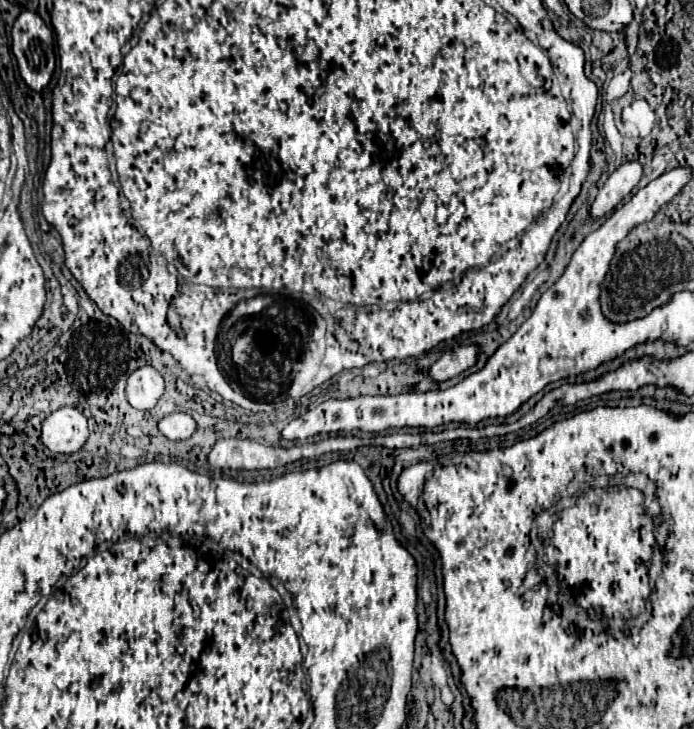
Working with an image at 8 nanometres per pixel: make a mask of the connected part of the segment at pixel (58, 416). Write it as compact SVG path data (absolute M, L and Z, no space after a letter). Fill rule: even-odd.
M74 407L50 413L42 423L42 443L54 453L76 453L88 439L88 421Z

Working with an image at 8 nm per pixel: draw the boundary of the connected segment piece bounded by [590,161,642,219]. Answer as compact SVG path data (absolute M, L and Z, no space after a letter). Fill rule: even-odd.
M636 161L620 165L606 181L606 185L600 189L596 201L590 209L590 219L602 219L608 213L614 211L618 203L622 203L624 197L632 193L632 189L638 185L642 177L642 167Z

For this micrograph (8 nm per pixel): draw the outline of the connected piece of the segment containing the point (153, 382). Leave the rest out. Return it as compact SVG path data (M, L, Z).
M152 365L138 367L128 377L126 397L128 403L136 409L152 409L162 393L164 393L164 379Z

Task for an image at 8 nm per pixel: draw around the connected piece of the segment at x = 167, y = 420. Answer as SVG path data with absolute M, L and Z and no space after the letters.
M170 413L160 419L158 429L164 437L172 441L182 441L196 431L196 421L188 413Z

